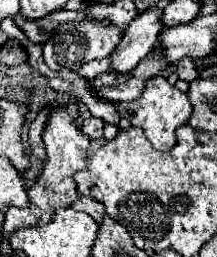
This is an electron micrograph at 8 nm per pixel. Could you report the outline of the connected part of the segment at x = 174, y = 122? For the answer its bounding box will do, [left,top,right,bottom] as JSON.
[116,76,192,150]

